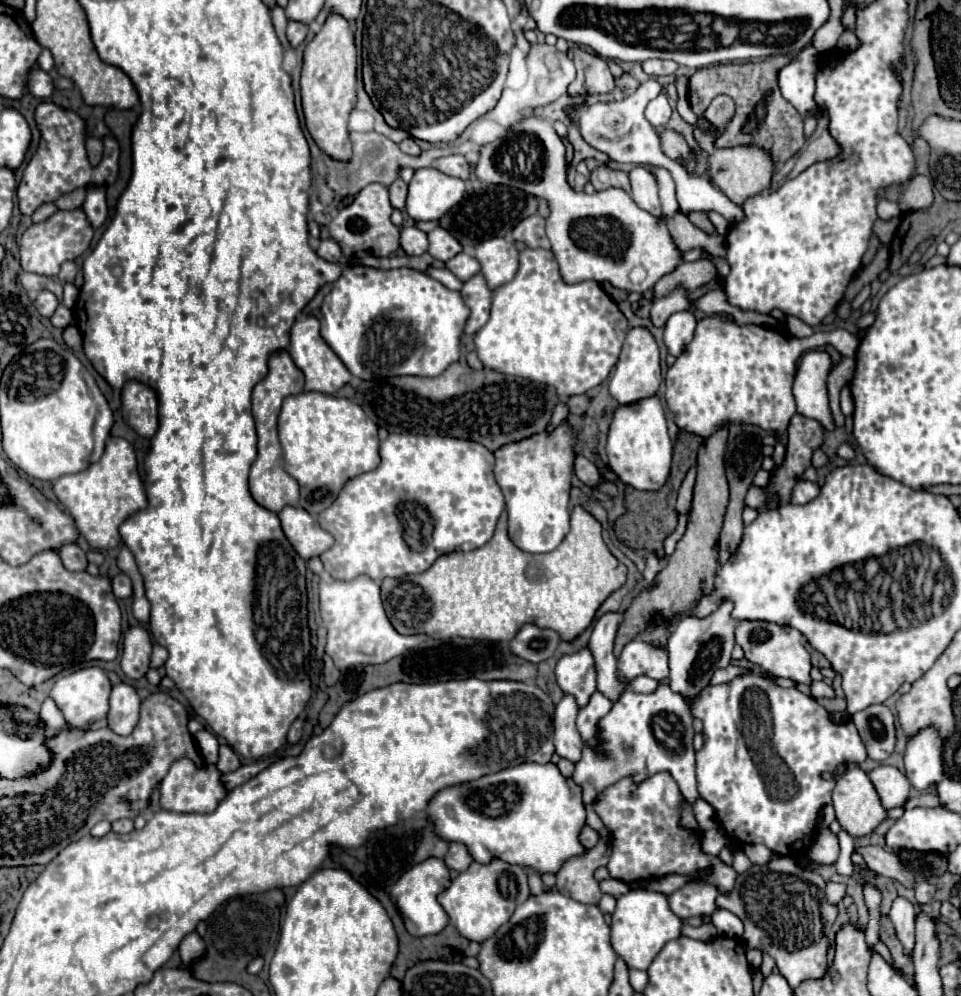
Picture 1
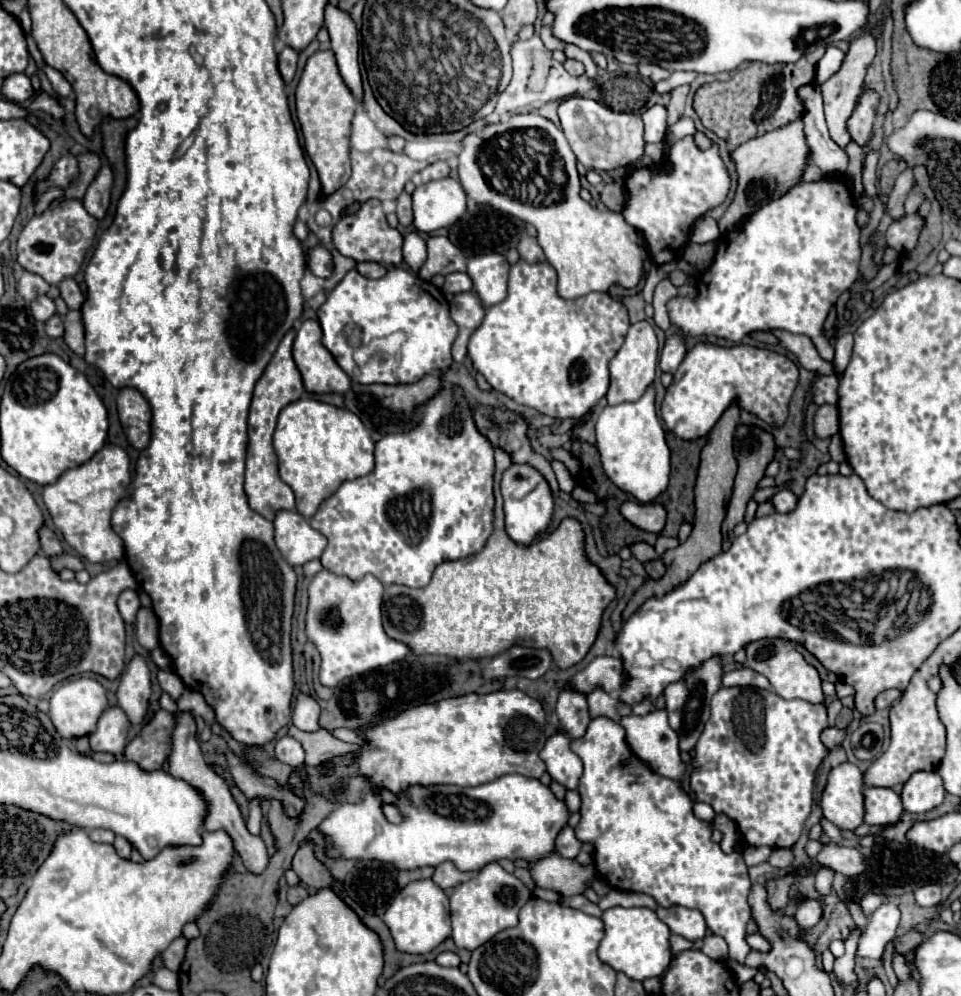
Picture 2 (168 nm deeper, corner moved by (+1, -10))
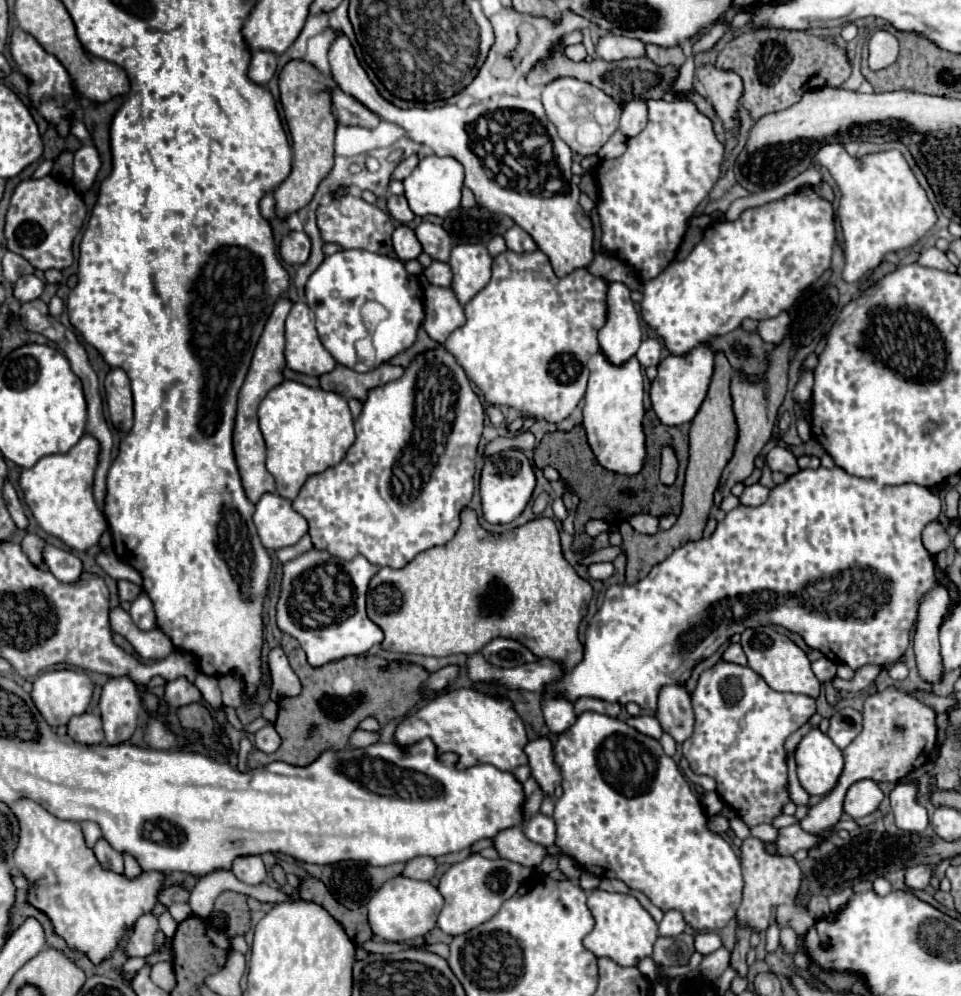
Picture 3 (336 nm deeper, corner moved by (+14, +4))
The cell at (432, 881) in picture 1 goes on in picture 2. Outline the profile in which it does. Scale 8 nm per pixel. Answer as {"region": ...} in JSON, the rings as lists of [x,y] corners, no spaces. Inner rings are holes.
{"region":[[[431,878],[409,882],[387,908],[383,922],[389,926],[395,946],[409,954],[425,954],[437,948],[445,938],[451,936],[451,920],[449,920],[449,898],[443,888],[435,886]]]}

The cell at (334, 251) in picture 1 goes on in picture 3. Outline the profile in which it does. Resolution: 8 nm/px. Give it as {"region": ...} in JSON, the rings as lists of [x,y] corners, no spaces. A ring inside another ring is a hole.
{"region":[[[290,232],[280,242],[280,256],[286,264],[304,264],[310,256],[310,238],[304,232]]]}

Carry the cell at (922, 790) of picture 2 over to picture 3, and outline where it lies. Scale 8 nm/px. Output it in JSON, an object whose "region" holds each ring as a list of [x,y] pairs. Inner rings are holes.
{"region":[[[914,782],[898,784],[890,794],[890,802],[896,826],[902,832],[922,832],[928,826],[928,812],[924,806],[918,806],[916,802]]]}

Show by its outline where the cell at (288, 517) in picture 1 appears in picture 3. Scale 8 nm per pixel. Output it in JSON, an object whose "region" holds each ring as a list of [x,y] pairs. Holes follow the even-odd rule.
{"region":[[[276,492],[264,494],[258,500],[254,524],[262,546],[268,550],[294,546],[308,532],[306,520],[292,508],[290,500],[278,496]]]}

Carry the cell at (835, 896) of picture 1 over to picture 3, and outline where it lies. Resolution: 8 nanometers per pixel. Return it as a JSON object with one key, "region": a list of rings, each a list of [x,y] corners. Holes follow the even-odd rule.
{"region":[[[772,922],[770,928],[766,930],[766,952],[774,952],[778,948],[778,932],[780,932],[778,922]]]}

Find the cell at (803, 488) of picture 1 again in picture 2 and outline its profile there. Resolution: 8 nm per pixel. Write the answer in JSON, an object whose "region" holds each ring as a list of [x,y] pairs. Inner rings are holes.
{"region":[[[779,490],[775,496],[773,496],[773,506],[777,512],[791,512],[795,510],[799,498],[791,492],[791,490]]]}

